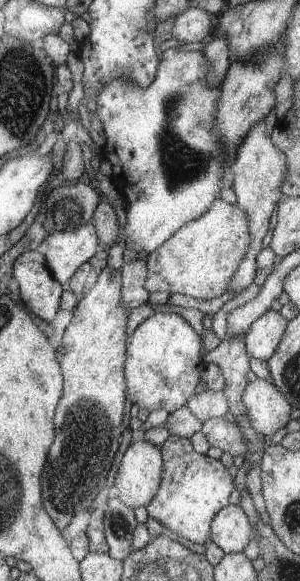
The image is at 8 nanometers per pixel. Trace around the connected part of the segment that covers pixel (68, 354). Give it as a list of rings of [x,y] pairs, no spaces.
[[[104,267],[98,275],[96,284],[79,300],[74,317],[68,327],[62,345],[56,349],[56,360],[60,365],[64,386],[63,395],[56,407],[54,415],[55,435],[52,451],[48,453],[48,461],[42,471],[42,497],[44,510],[54,519],[56,527],[62,530],[78,511],[86,512],[90,501],[105,487],[107,477],[112,468],[116,451],[118,451],[118,437],[120,437],[120,423],[124,419],[126,409],[126,385],[124,379],[124,353],[127,353],[128,335],[126,335],[126,312],[122,301],[121,271]]]

